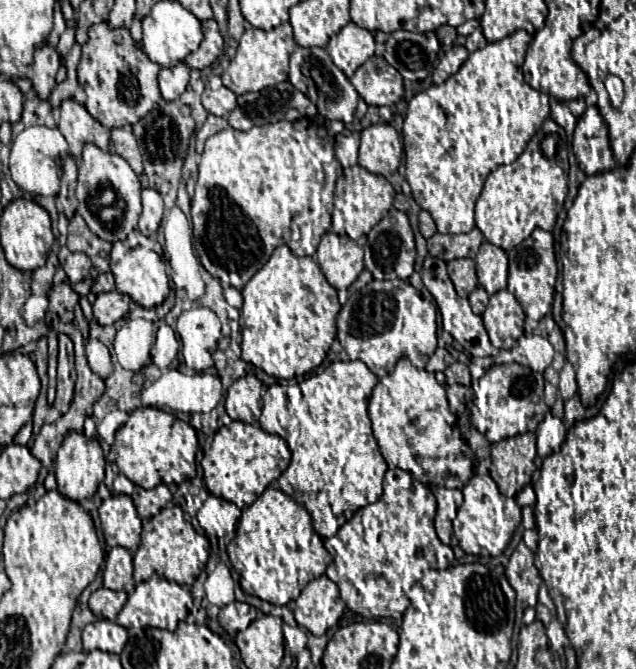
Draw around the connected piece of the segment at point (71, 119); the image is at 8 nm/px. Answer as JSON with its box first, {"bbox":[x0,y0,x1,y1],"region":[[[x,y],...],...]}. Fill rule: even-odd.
{"bbox":[58,99,110,159],"region":[[[64,99],[60,105],[58,127],[70,145],[70,153],[78,159],[86,143],[94,143],[100,149],[108,149],[110,129],[100,125],[84,105],[76,99]]]}

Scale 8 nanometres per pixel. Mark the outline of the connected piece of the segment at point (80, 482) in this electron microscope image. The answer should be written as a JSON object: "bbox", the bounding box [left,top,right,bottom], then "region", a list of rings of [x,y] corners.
{"bbox":[54,431,104,501],"region":[[[70,431],[56,455],[54,461],[54,473],[56,473],[56,481],[58,481],[58,491],[74,501],[82,501],[86,497],[92,497],[96,487],[100,485],[100,481],[104,479],[104,453],[100,447],[98,439],[88,439],[84,433],[78,431]]]}

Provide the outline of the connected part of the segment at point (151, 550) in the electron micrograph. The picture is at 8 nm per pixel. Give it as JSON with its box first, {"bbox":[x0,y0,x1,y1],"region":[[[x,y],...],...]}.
{"bbox":[134,505,208,585],"region":[[[168,505],[142,523],[142,541],[134,553],[134,581],[142,583],[156,573],[168,581],[178,581],[178,585],[192,585],[206,567],[208,549],[208,539],[194,531],[192,523],[184,519],[182,509],[178,505]]]}

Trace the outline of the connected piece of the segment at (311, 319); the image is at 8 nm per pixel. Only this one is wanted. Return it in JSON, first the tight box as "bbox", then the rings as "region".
{"bbox":[240,244,340,379],"region":[[[286,244],[280,245],[272,253],[268,263],[246,283],[242,295],[244,295],[244,305],[240,311],[244,317],[242,359],[246,363],[252,363],[254,367],[264,369],[268,375],[278,379],[302,379],[306,373],[310,373],[324,361],[332,341],[336,339],[336,315],[340,311],[340,303],[336,289],[326,281],[318,263],[312,257],[298,257],[286,247]]]}

